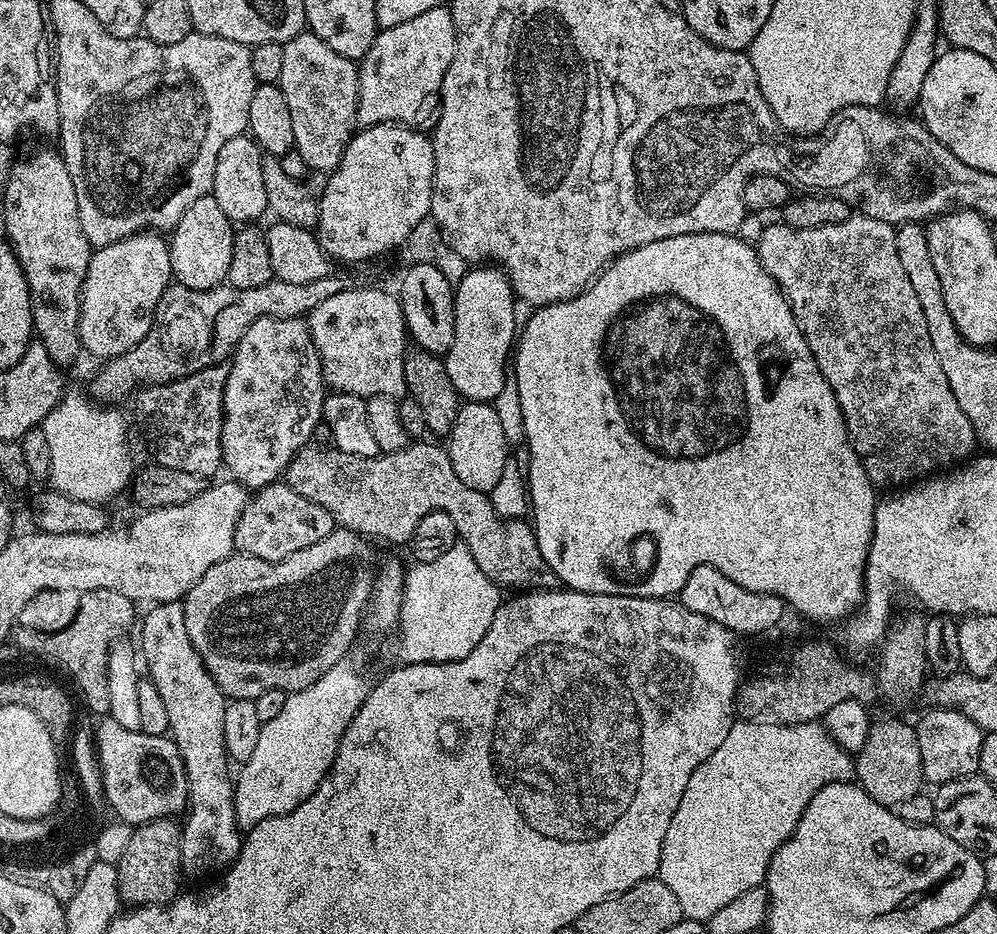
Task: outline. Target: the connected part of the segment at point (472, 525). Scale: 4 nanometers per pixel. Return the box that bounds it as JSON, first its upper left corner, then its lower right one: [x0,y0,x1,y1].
[286,442,548,590]

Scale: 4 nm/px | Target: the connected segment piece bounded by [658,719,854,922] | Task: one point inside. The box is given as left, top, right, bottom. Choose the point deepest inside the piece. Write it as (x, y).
(741, 806)

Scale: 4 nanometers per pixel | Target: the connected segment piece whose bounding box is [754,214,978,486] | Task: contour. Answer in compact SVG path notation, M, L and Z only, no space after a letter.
M859 214L848 216L837 224L813 228L792 228L786 223L777 222L761 234L760 241L755 241L754 247L764 269L783 290L790 310L814 354L814 362L818 362L818 370L824 375L826 382L830 382L830 390L834 390L838 398L838 406L844 415L844 425L848 427L850 442L859 454L862 466L872 479L873 485L904 486L935 473L937 469L944 470L949 466L959 465L973 455L972 447L977 447L978 444L976 432L972 428L970 418L962 414L962 406L958 406L958 398L954 398L954 390L950 390L950 382L946 382L946 374L938 362L938 354L934 354L934 346L930 342L930 330L926 326L926 314L922 314L922 302L918 302L918 294L914 294L914 286L910 286L910 278L906 278L906 270L898 259L896 228L893 225L882 222L878 218Z

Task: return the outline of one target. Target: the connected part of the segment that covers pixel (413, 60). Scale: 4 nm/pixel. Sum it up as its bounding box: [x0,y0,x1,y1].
[357,7,456,129]

